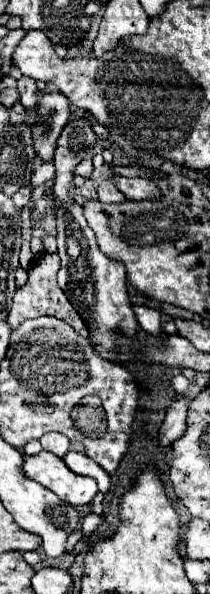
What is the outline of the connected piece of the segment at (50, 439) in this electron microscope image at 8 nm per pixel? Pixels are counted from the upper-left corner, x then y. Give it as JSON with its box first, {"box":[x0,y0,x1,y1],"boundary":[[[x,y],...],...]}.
{"box":[40,433,70,457],"boundary":[[[46,433],[40,437],[40,443],[46,451],[50,451],[58,457],[64,457],[64,453],[68,451],[68,445],[70,445],[68,437],[64,437],[62,433]]]}

